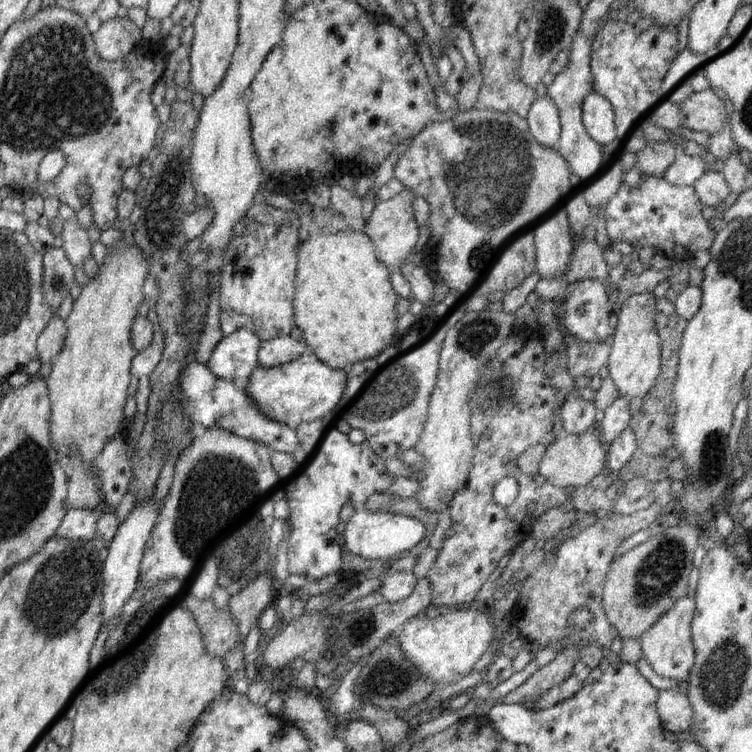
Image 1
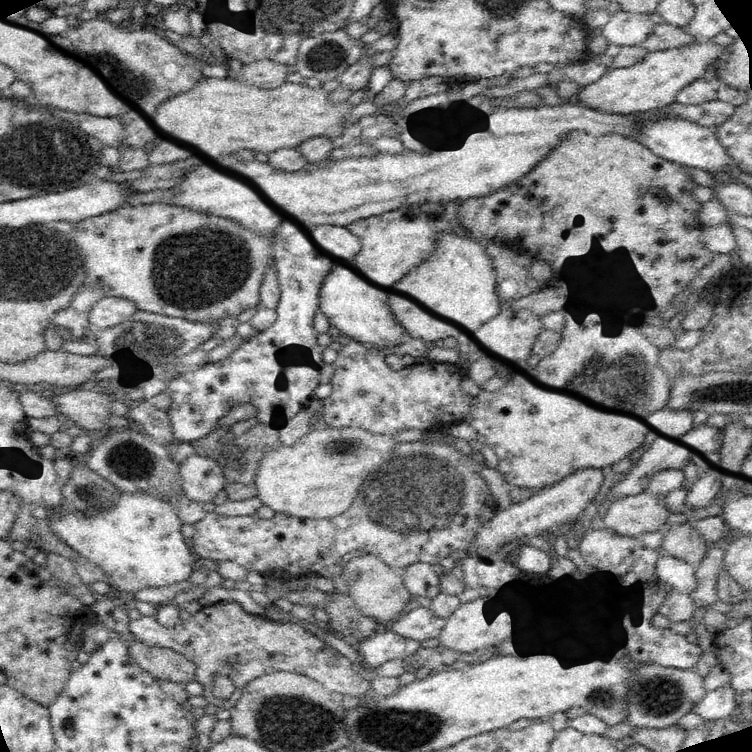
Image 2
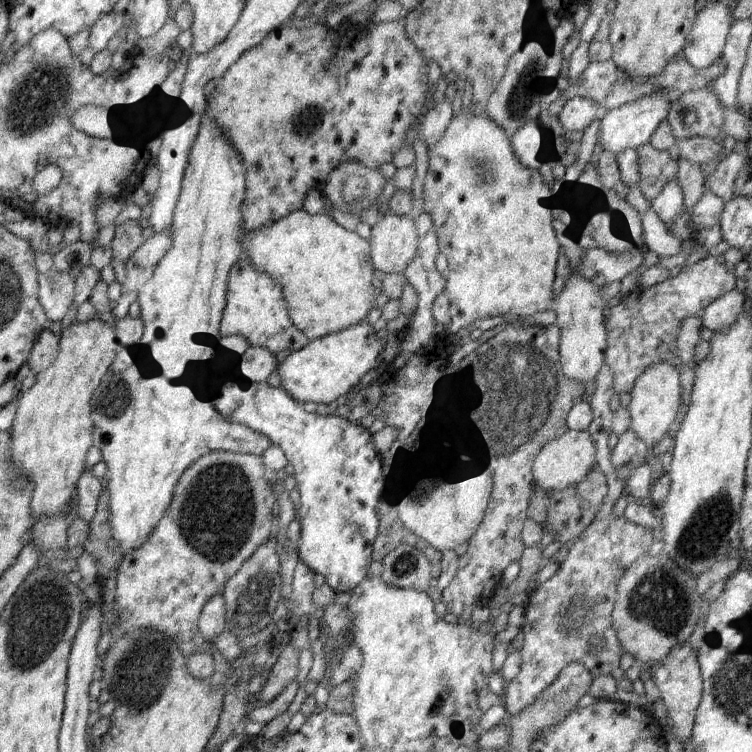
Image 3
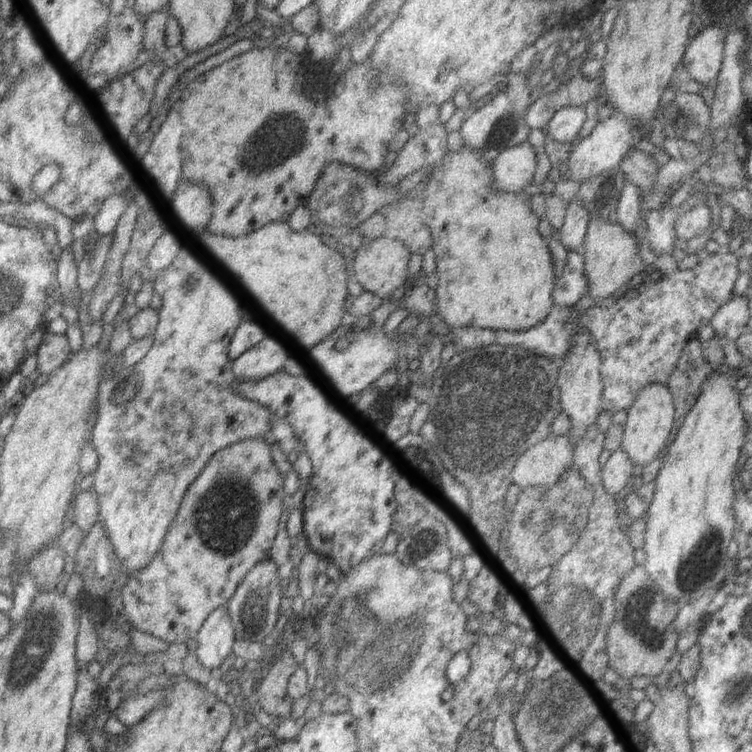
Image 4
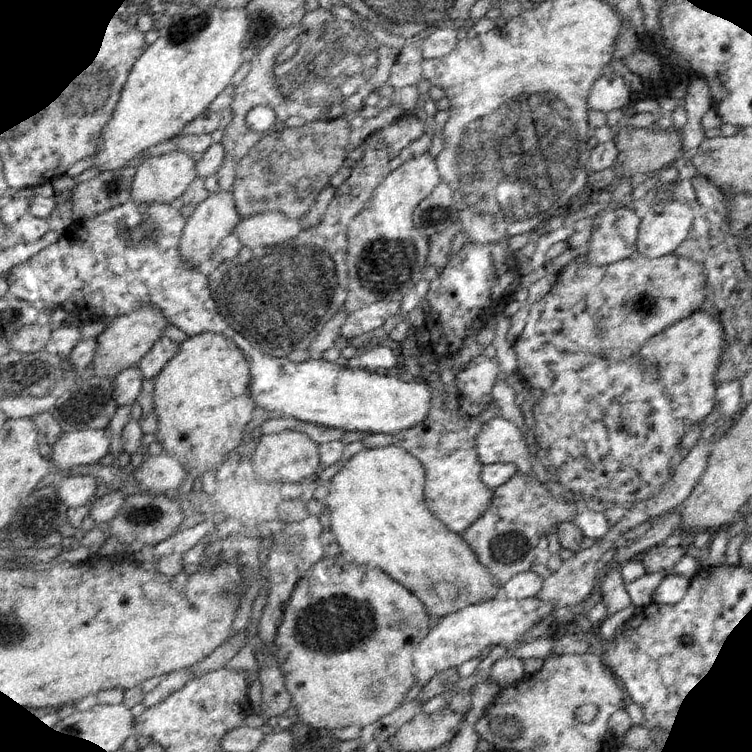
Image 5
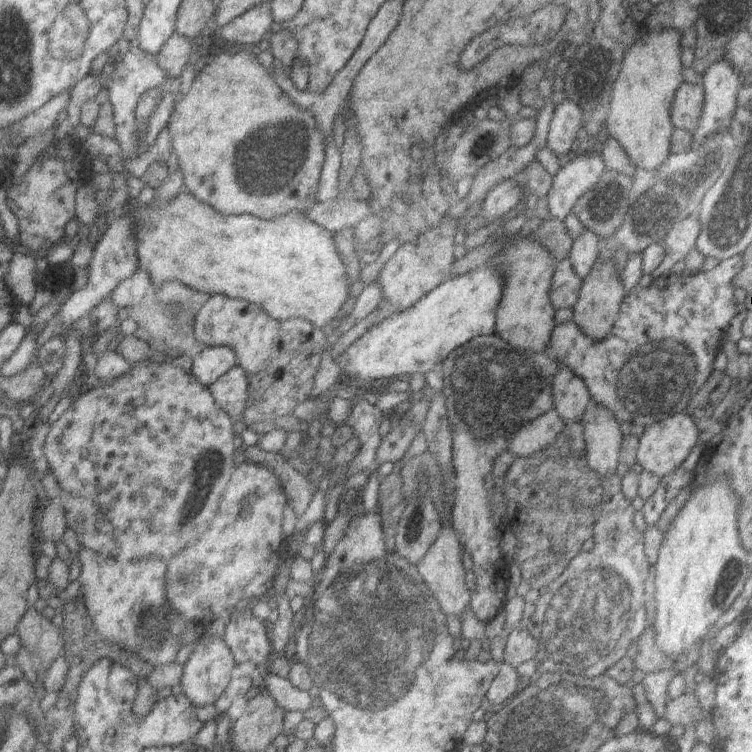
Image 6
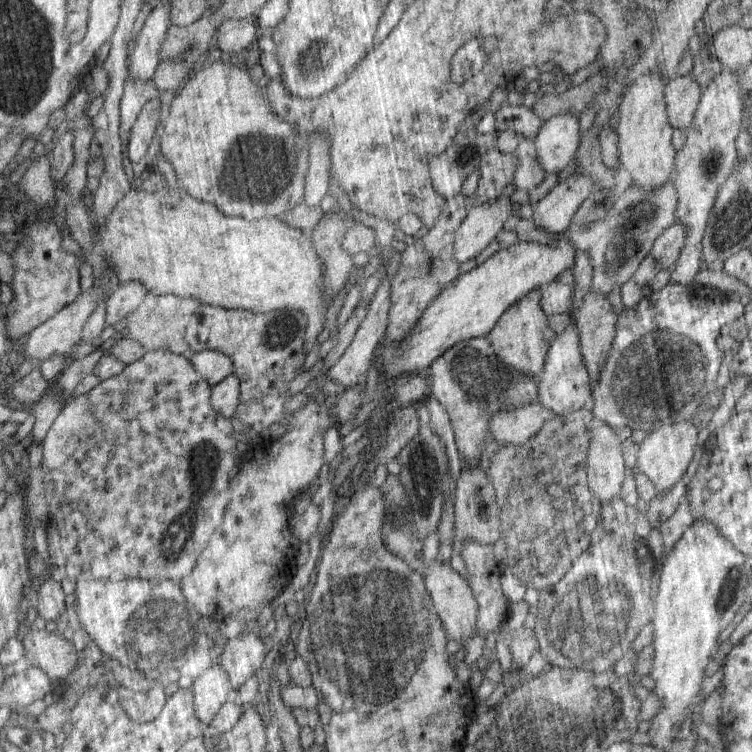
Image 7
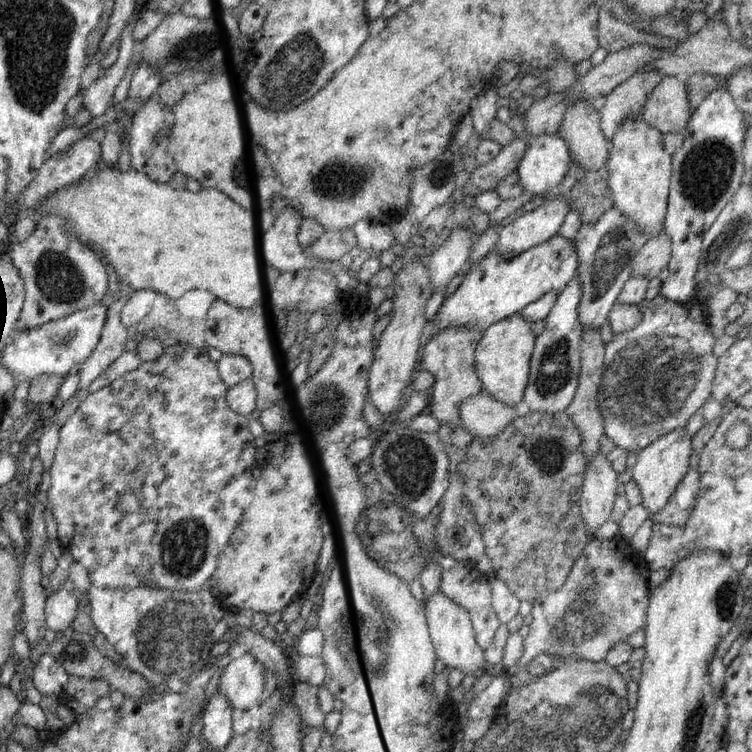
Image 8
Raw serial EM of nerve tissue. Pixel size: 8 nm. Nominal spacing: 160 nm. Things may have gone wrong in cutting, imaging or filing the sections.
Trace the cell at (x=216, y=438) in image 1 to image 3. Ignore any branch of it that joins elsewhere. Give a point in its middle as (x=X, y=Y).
(x=221, y=510)

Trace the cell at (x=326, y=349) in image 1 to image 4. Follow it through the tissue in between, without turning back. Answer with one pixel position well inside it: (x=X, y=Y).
(x=297, y=287)

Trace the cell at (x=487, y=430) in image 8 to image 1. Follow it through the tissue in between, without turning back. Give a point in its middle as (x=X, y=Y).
(x=572, y=461)

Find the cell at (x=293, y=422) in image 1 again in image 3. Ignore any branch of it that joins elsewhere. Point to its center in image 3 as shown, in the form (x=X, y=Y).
(x=329, y=367)

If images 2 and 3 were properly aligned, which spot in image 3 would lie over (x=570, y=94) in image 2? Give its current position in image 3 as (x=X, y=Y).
(x=193, y=80)

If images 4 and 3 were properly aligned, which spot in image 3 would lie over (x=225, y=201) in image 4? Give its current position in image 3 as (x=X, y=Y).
(x=246, y=185)

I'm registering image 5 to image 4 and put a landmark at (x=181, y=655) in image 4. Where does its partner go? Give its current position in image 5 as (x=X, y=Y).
(x=695, y=240)

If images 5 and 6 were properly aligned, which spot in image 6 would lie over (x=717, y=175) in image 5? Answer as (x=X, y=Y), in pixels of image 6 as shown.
(x=191, y=726)

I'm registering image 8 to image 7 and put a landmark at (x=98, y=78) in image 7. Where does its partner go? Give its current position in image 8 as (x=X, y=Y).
(x=108, y=76)

